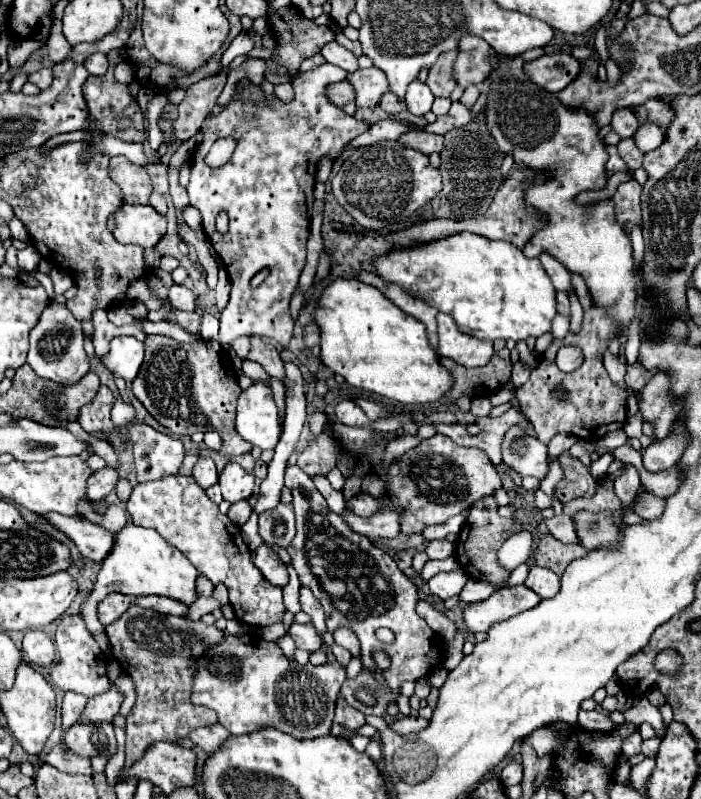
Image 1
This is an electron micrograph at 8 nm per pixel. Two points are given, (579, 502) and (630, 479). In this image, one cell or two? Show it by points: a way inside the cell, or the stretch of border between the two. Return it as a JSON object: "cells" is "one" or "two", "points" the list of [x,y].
{"cells":"two","points":[[613,480],[614,491],[616,492],[616,495],[620,498],[620,501],[622,501],[623,504]]}

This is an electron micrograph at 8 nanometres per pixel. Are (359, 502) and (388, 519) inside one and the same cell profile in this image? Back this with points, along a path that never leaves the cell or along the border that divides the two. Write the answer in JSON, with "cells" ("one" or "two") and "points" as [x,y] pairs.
{"cells":"two","points":[[347,506],[352,511],[354,511],[356,515],[366,518],[374,516],[376,515],[376,513],[383,511],[384,499]]}

